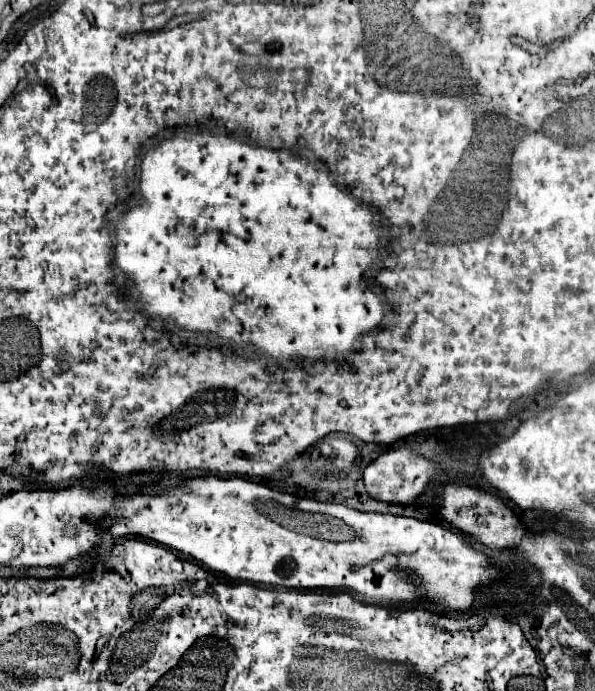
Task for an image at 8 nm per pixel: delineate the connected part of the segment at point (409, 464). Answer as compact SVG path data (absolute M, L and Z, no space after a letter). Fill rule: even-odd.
M391 449L373 460L365 468L365 490L367 494L377 500L377 502L387 502L387 504L413 504L421 494L427 484L431 484L437 476L441 474L439 468L433 468L433 462L427 462L425 456L419 455L414 451L401 451Z

